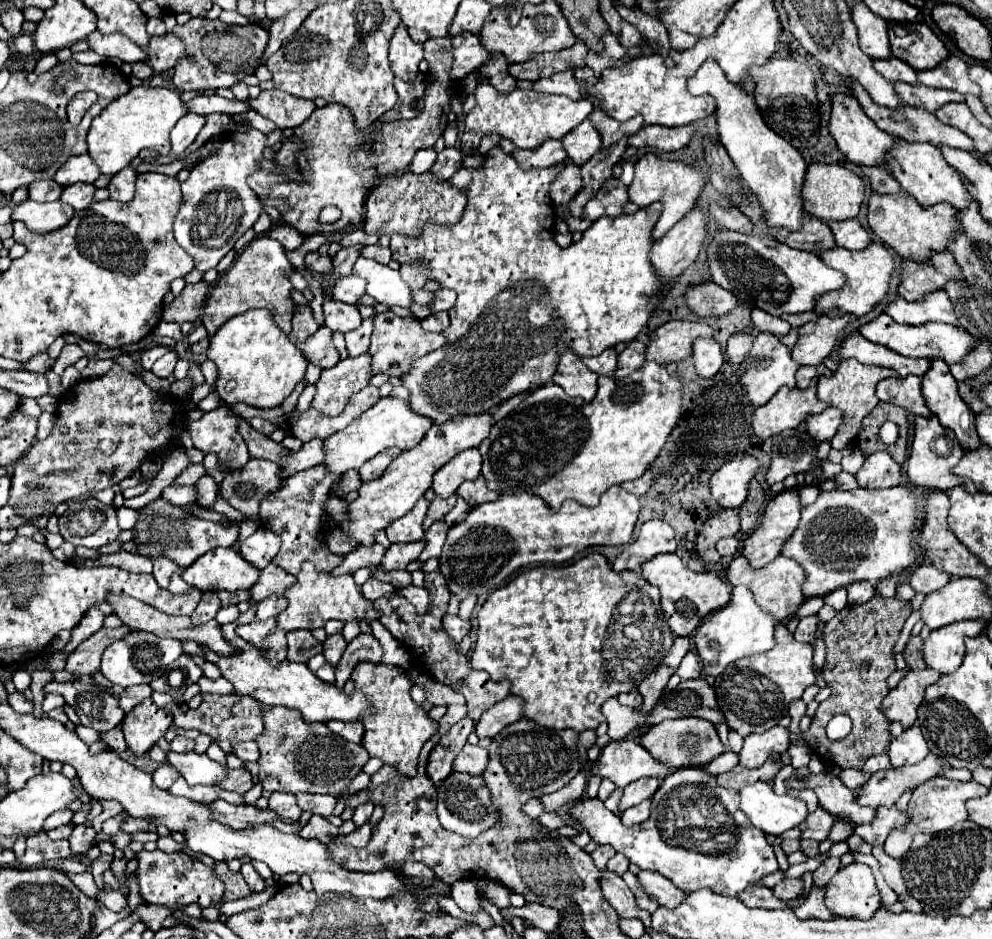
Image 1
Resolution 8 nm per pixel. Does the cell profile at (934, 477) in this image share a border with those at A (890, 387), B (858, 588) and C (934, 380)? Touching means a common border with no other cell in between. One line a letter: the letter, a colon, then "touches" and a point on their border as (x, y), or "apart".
A: touches (924, 416)
B: apart
C: touches (948, 430)

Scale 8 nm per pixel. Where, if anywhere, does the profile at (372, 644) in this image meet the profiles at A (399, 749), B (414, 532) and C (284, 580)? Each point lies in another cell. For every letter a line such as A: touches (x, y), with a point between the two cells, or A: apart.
A: touches (360, 663)
B: apart
C: apart

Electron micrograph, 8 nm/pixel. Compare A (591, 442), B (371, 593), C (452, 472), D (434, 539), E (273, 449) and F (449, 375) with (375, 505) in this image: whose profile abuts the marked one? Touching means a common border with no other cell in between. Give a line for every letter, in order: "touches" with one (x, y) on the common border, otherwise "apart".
A: touches (487, 436)
B: apart
C: touches (449, 460)
D: apart
E: apart
F: touches (463, 415)

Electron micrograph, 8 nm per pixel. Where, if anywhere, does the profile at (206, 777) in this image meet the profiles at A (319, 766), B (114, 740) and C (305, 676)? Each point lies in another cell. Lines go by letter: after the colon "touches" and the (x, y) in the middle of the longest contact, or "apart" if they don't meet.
A: apart
B: apart
C: apart

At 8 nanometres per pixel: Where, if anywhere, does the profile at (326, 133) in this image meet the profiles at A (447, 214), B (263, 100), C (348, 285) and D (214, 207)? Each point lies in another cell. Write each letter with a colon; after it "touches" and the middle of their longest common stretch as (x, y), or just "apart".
A: touches (366, 199)
B: touches (306, 119)
C: apart
D: touches (252, 189)

